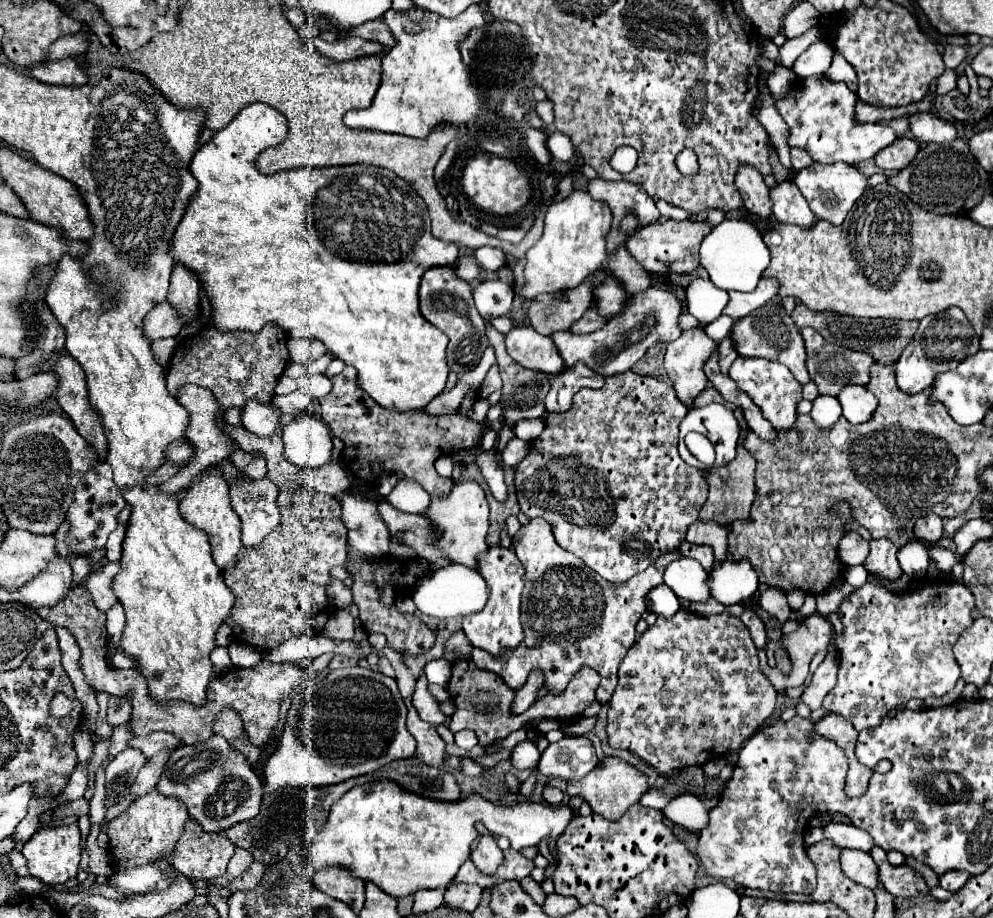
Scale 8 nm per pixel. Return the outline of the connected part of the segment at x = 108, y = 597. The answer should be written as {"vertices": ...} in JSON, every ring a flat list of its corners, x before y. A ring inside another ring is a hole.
{"vertices":[[108,562,100,570,90,572,86,578,82,578,82,582,78,582,78,586,86,588,86,592,92,596,96,608,102,612,106,612,110,606,116,604,116,596,110,592,110,582,118,570,120,570,118,562,116,564]]}

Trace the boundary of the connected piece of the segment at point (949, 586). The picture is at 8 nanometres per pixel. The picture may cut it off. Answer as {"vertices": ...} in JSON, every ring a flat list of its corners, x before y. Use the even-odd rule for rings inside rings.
{"vertices":[[914,580,906,592,894,594,886,586,866,582,844,598,838,608,838,616,844,624,842,634,834,634,834,648,840,658,838,682,824,698,828,712,842,714,854,724,856,730,874,728,882,716,910,698,944,696,954,688,960,678,960,668,952,654,958,636,974,622,974,596,962,582,946,580]]}

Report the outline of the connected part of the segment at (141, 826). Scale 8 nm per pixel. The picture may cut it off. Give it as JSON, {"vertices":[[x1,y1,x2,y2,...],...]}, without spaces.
{"vertices":[[152,788,148,794,140,796,130,812,123,812,114,822,106,826,106,832,110,836,110,856,114,858,118,868,130,868,130,866,142,866,156,862,162,856,172,856,172,848,182,834,184,822,188,820,188,810,178,798,164,796,158,792,158,788]]}

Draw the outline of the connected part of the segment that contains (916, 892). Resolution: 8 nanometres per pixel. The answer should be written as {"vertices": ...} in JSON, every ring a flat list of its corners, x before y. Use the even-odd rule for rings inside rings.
{"vertices":[[874,846,870,850,870,856,876,860,876,866,880,868,882,884,888,888,890,894,906,896,906,898,916,898,916,896,928,896,930,894,930,886,926,884,924,876,905,864,894,867,888,864,886,852,882,848]]}

